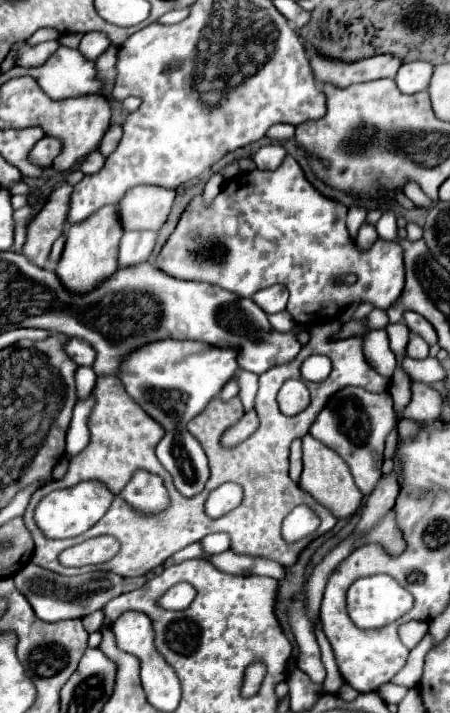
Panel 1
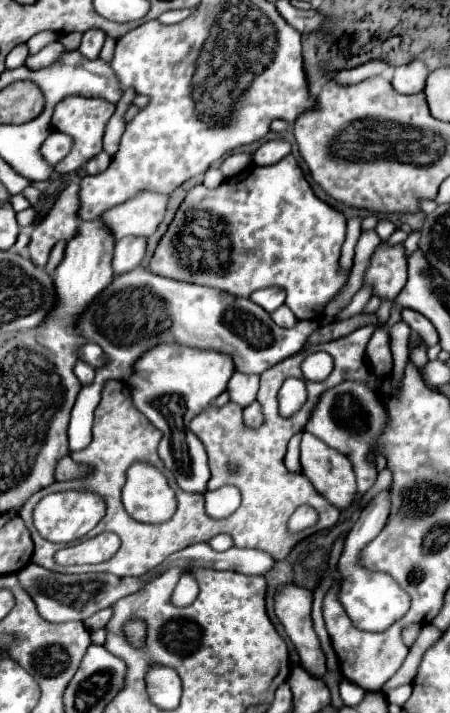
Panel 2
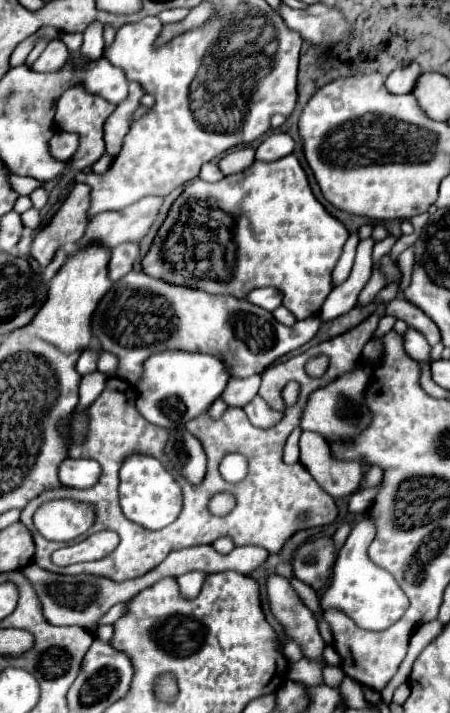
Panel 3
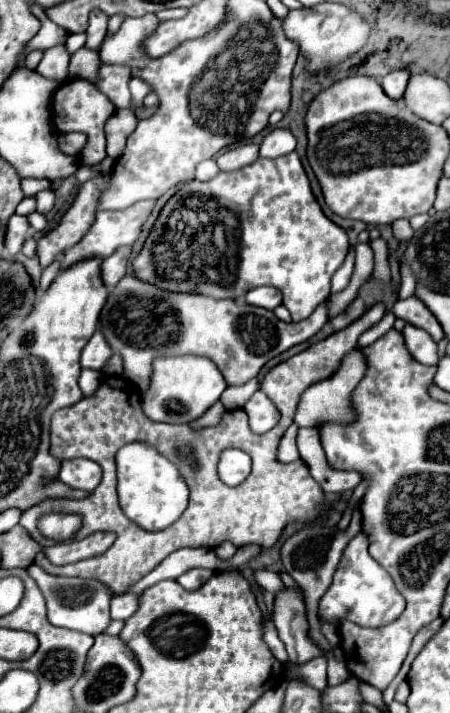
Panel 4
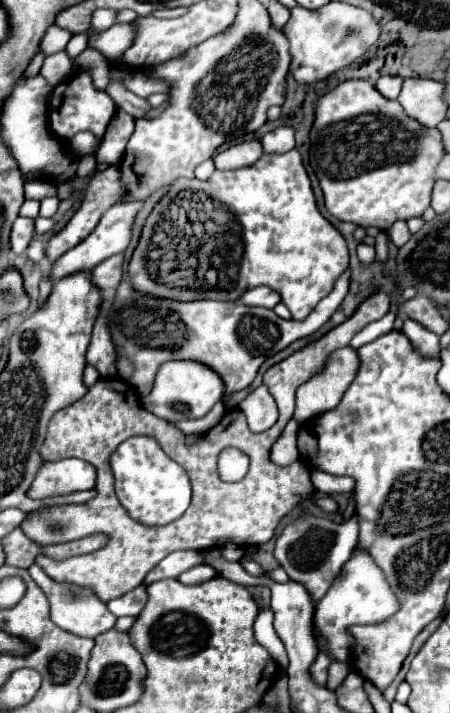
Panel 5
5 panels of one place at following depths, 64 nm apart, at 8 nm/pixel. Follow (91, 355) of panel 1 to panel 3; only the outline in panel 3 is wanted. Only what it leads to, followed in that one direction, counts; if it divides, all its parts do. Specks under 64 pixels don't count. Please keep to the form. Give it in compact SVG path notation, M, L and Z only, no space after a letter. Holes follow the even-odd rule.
M104 352L100 356L100 360L98 360L98 370L108 374L108 376L114 376L116 370L118 370L118 358L114 354L110 354L110 352Z

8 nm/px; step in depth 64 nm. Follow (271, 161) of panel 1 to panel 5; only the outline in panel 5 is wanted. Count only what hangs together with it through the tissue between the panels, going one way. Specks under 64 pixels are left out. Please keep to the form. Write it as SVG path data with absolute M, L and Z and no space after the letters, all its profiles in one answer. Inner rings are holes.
M278 126L276 130L268 132L264 138L262 138L262 146L264 146L264 152L266 154L272 154L272 152L288 152L294 148L294 128L290 126Z

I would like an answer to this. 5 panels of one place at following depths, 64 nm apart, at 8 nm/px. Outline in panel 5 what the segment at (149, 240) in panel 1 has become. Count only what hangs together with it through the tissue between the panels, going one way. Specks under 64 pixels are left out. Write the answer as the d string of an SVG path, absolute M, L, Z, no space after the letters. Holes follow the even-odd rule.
M122 254L106 258L92 270L92 284L102 292L114 292L122 280Z

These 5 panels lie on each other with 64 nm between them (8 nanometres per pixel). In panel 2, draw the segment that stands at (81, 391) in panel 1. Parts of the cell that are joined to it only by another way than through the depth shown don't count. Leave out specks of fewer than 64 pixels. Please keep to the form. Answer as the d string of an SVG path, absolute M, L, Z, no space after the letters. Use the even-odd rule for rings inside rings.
M78 360L78 362L76 362L74 374L78 376L78 380L80 380L82 384L90 384L90 382L94 380L94 368L92 368L88 362L84 362L84 360Z

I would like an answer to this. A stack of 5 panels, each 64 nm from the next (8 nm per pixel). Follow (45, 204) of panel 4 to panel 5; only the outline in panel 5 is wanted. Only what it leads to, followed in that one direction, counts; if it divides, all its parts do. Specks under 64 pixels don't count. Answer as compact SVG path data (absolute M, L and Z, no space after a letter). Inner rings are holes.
M44 198L40 204L42 204L40 206L40 216L42 218L52 218L58 210L58 198Z

